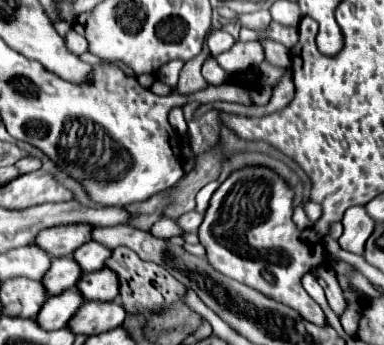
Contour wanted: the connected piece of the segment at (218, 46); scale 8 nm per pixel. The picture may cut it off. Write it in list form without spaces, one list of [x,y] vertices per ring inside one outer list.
[[[220,29],[220,31],[214,31],[214,33],[208,37],[208,47],[210,47],[210,51],[212,51],[212,57],[216,57],[218,53],[228,51],[234,43],[236,43],[234,37],[232,37],[230,33],[222,31],[222,29]]]

